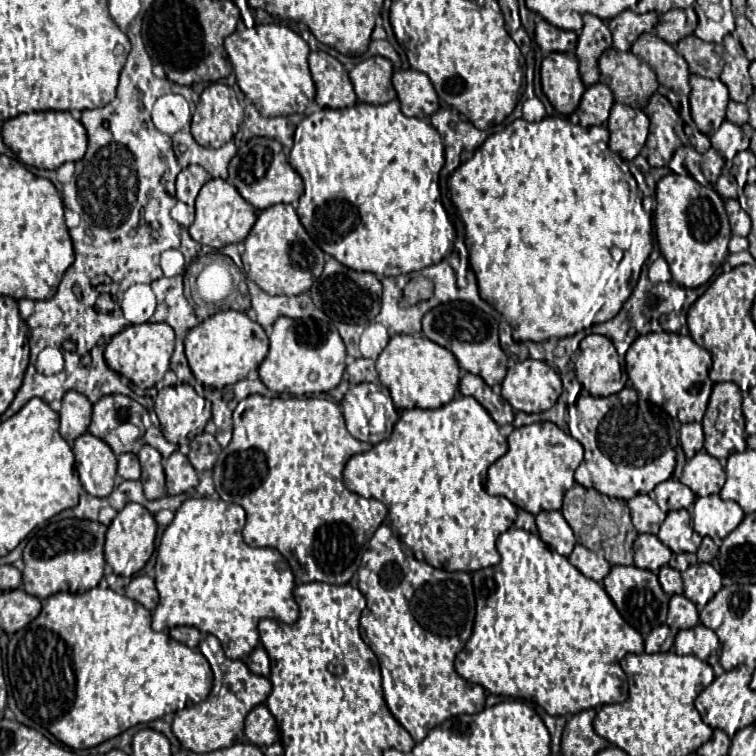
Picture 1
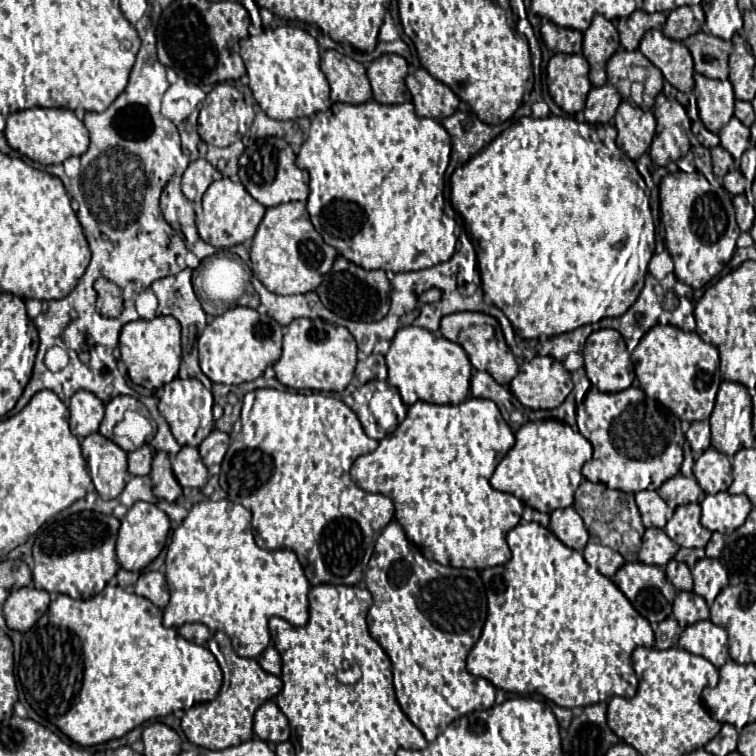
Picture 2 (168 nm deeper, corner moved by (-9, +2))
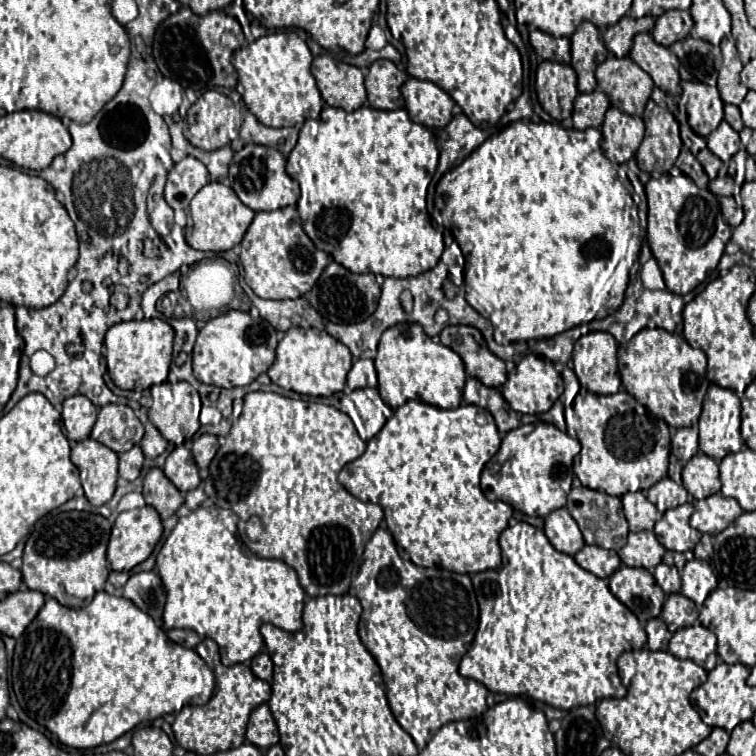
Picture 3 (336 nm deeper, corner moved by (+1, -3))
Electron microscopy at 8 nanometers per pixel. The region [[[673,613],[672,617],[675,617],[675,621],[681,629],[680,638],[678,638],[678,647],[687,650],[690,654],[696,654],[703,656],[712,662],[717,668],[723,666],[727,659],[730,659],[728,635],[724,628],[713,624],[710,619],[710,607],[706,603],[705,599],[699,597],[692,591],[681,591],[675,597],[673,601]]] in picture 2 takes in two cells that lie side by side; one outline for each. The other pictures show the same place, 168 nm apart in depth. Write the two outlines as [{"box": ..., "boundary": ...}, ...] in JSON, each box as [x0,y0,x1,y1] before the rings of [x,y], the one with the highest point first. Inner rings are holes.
[{"box":[671,591,710,630],"boundary":[[[692,591],[678,593],[672,607],[671,616],[675,617],[681,630],[695,624],[695,622],[710,619],[710,607],[705,599]]]},{"box":[677,619,730,668],"boundary":[[[711,619],[695,622],[681,630],[677,646],[690,654],[703,656],[717,668],[730,659],[727,632]]]}]

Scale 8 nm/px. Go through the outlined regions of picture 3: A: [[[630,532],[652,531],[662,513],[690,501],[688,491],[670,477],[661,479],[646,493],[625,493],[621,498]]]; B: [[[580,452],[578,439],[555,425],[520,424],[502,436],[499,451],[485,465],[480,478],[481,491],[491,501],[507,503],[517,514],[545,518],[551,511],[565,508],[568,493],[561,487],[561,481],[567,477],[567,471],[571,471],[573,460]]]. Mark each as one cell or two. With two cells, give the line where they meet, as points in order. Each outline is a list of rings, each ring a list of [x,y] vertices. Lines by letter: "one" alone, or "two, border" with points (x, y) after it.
A: two, border (645, 493), (646, 498), (661, 514)
B: one

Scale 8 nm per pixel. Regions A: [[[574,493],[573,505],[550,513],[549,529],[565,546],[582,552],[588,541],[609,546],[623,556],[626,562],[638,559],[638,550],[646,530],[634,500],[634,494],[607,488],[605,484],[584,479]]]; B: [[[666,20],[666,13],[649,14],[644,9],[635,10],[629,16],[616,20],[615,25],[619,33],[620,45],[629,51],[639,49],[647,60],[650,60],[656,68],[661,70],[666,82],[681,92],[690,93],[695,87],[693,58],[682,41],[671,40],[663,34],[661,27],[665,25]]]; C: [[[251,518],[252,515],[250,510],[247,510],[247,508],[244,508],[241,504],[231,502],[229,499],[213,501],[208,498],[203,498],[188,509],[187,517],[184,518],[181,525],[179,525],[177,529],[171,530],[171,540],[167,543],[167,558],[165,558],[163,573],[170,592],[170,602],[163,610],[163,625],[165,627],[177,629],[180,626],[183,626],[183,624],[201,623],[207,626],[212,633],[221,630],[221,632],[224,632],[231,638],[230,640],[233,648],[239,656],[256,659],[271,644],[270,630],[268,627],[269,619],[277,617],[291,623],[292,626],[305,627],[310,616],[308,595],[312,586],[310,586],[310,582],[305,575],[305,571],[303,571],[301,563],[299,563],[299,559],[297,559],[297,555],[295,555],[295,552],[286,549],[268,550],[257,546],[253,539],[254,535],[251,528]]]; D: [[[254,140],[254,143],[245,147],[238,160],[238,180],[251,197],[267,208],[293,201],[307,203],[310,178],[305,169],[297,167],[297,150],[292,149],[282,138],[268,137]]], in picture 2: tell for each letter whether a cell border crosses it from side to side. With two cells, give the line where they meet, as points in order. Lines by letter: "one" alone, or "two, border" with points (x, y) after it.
A: two, border (571, 507), (582, 520), (590, 540)
B: two, border (660, 28), (654, 27), (649, 29), (642, 36), (638, 48)
C: one
D: one

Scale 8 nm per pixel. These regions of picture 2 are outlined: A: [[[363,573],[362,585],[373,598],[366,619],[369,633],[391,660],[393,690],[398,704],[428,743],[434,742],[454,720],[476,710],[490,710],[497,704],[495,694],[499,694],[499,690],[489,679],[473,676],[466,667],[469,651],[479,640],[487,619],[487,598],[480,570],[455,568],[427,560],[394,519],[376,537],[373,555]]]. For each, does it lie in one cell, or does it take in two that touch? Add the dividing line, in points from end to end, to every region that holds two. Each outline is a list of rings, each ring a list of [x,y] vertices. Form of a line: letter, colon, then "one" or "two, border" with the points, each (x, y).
A: one

